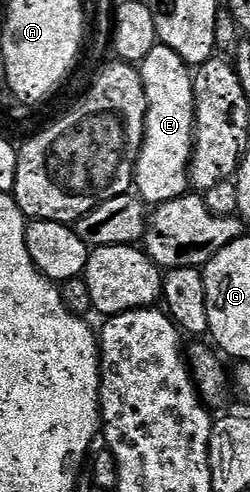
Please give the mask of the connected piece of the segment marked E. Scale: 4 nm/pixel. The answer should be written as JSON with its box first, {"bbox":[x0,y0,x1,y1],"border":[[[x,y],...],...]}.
{"bbox":[135,43,196,207],"border":[[[157,43],[138,65],[142,75],[142,83],[146,91],[146,131],[144,146],[140,149],[140,159],[136,164],[135,192],[145,206],[155,207],[162,203],[170,203],[170,199],[183,197],[190,189],[190,166],[192,163],[192,146],[196,140],[196,92],[192,86],[193,70],[170,47]]]}

